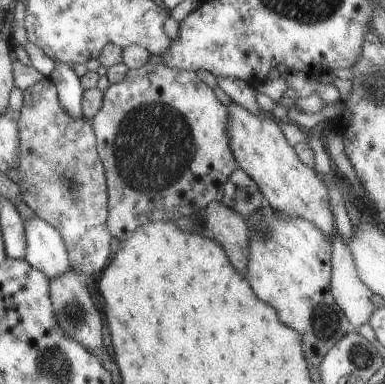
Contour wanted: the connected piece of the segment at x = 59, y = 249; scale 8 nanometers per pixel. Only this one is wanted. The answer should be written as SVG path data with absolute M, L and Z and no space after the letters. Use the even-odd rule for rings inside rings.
M35 217L23 222L25 261L40 270L48 281L71 269L62 236L49 223Z

